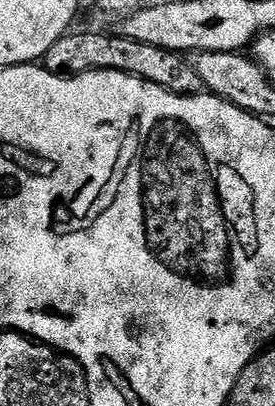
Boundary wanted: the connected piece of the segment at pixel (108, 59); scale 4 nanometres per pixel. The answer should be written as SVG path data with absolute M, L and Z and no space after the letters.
M90 36L86 41L66 38L44 57L44 67L49 72L59 74L77 74L99 68L114 68L118 72L127 72L129 76L139 76L177 96L197 96L203 91L202 80L196 74L193 63L185 55L169 52L166 48L157 48L151 44L141 44L135 40L97 40Z

